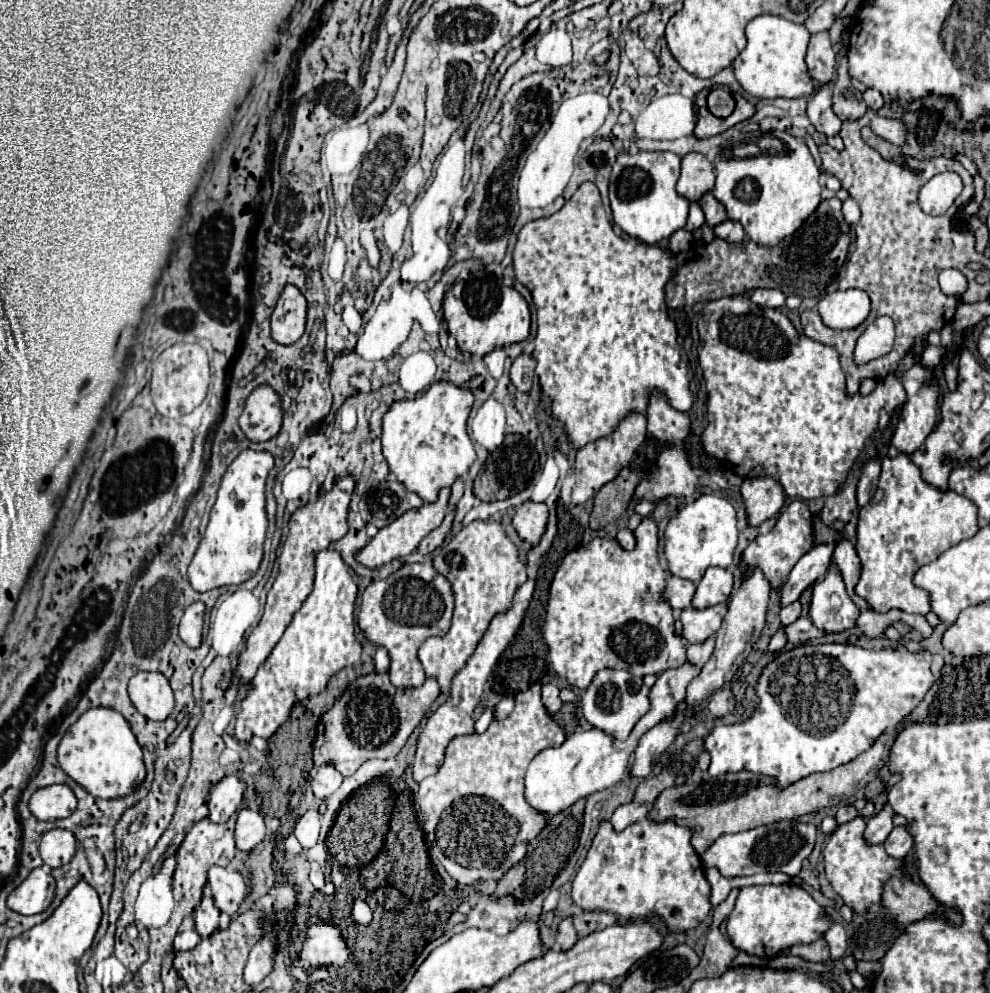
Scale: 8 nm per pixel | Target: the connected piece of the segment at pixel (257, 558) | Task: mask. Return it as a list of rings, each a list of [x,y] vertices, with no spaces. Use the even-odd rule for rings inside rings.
[[[246,449],[228,465],[226,473],[222,475],[208,527],[200,539],[194,559],[188,565],[188,581],[198,593],[224,585],[240,585],[258,571],[262,561],[262,543],[268,529],[264,485],[272,465],[274,457],[270,453]]]

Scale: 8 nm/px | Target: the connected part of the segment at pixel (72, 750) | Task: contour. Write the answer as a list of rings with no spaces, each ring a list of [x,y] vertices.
[[[106,707],[88,709],[74,725],[70,725],[58,745],[58,765],[90,795],[100,799],[126,797],[146,777],[142,749],[136,743],[128,721],[118,711]]]

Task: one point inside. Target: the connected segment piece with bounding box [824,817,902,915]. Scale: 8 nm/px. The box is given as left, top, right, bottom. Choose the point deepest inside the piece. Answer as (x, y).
(857, 872)

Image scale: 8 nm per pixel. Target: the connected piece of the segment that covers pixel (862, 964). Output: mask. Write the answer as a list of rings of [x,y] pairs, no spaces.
[[[858,961],[856,963],[856,971],[864,977],[874,977],[882,971],[881,961]]]

